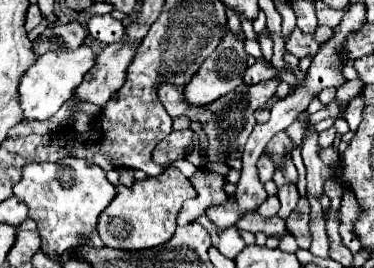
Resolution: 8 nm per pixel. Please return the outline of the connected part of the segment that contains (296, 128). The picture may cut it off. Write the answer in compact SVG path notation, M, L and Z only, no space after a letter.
M305 111L298 116L296 121L294 121L287 129L286 133L292 141L294 141L294 149L296 149L302 142L304 134L304 125L309 114Z

